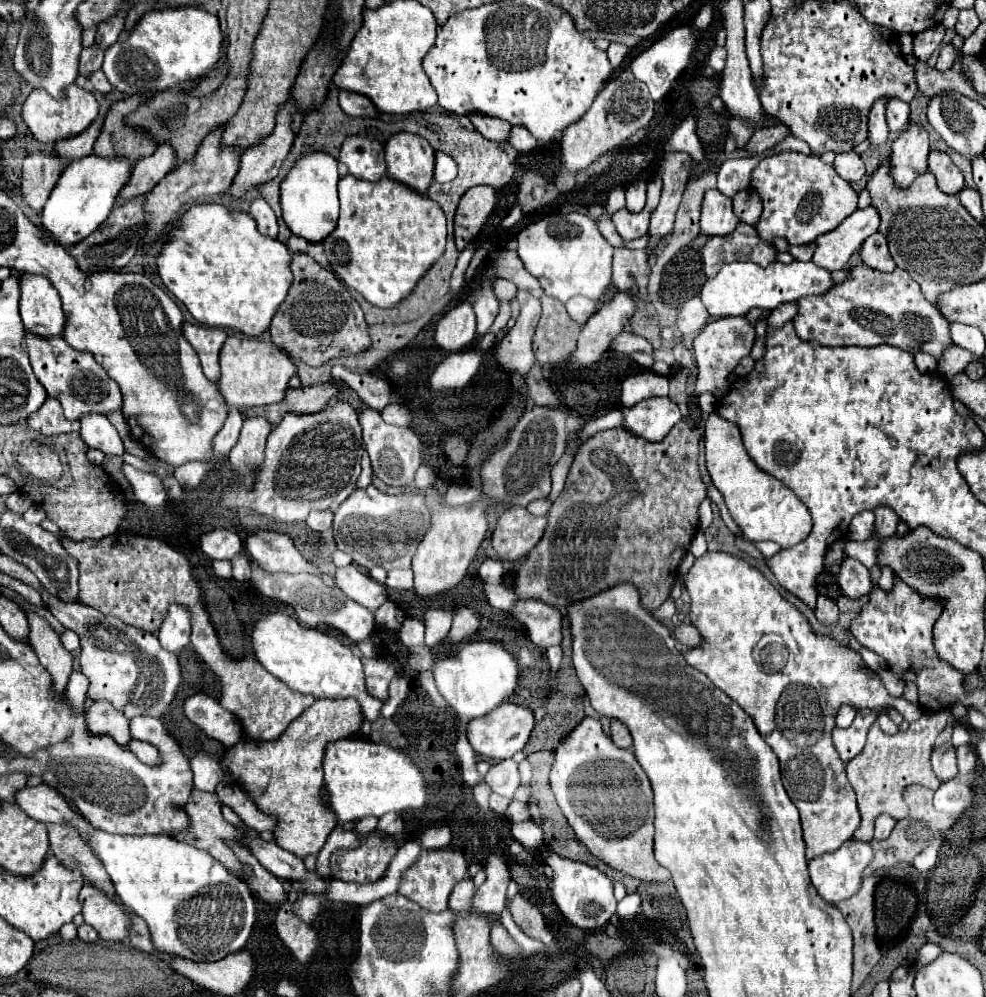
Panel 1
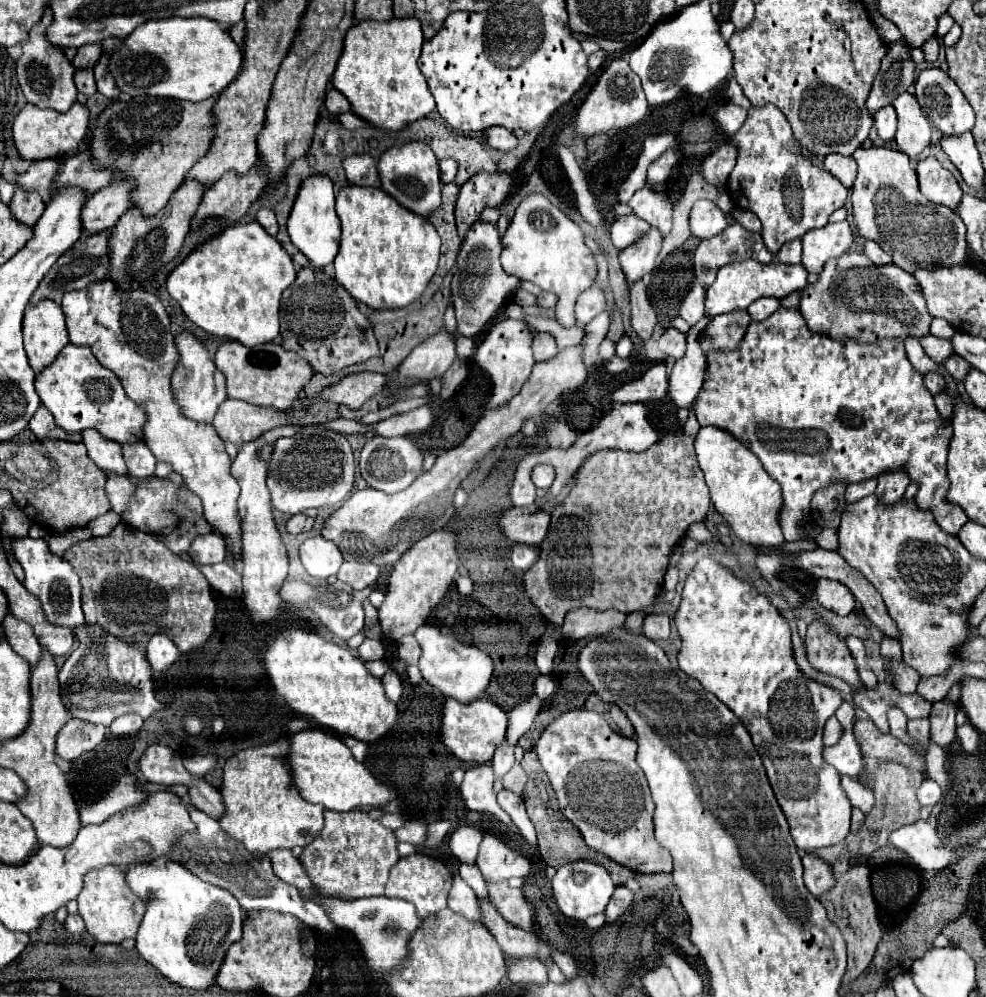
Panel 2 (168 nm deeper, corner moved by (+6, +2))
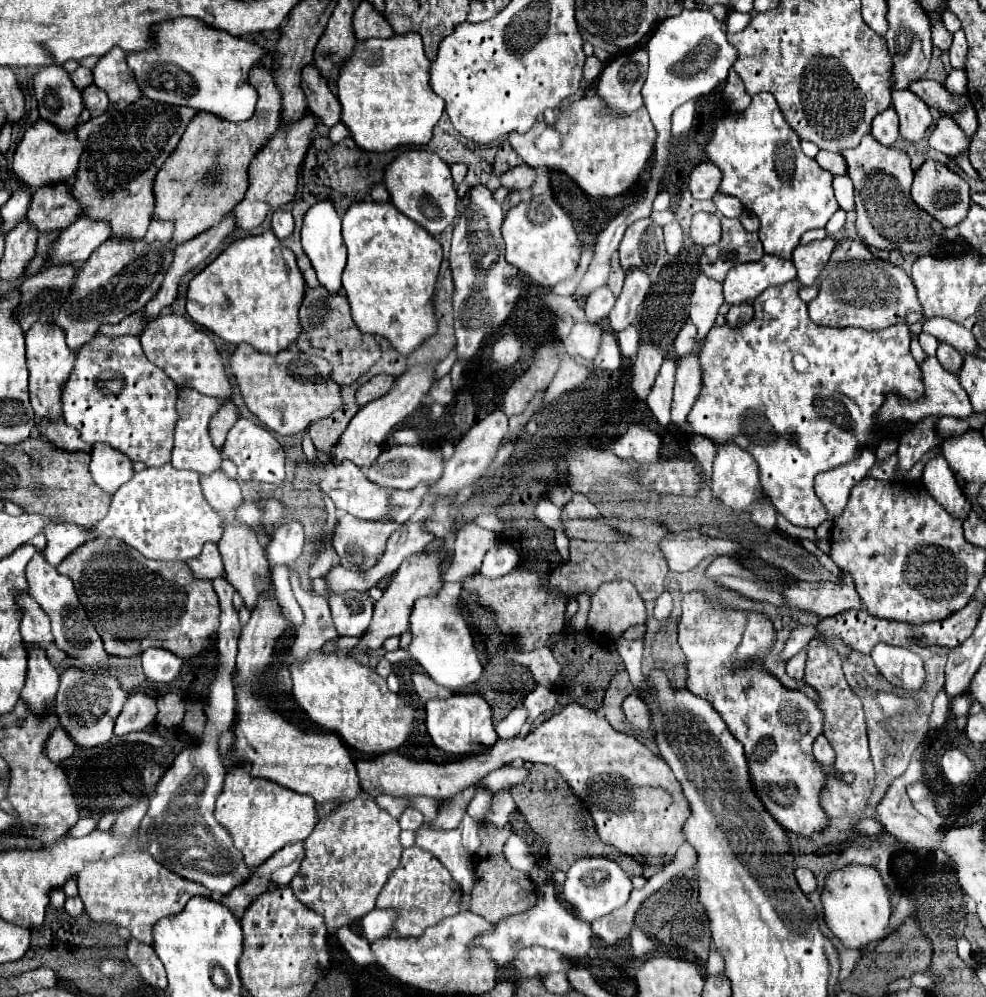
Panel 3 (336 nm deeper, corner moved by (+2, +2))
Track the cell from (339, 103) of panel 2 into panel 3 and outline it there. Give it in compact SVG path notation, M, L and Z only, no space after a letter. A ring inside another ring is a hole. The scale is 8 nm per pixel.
M306 65L302 69L302 89L308 99L308 109L328 127L340 121L342 105L338 97L330 91L328 81L314 65Z

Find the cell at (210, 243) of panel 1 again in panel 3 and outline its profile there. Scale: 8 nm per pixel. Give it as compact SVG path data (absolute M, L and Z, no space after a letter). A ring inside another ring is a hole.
M264 231L260 235L242 237L232 241L232 245L222 251L208 267L204 267L190 283L186 291L186 311L194 323L216 333L228 343L248 343L256 351L272 353L286 349L300 333L298 305L304 297L304 277L296 265L294 253L282 245L282 241L272 233Z

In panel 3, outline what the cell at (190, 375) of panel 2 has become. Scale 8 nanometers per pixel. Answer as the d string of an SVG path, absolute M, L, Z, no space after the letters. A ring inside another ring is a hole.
M182 389L178 391L178 401L176 401L176 413L178 413L178 425L176 425L176 439L174 439L174 449L172 449L172 459L170 463L174 469L192 469L202 475L208 475L216 471L222 463L222 453L214 447L210 441L210 417L226 403L226 399L220 397L206 397L194 389Z

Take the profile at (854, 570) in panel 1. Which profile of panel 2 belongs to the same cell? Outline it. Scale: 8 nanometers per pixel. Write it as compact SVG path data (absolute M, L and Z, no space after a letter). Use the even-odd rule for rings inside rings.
M830 579L816 581L816 599L824 609L834 611L836 615L848 615L854 611L854 595L846 589L846 585Z

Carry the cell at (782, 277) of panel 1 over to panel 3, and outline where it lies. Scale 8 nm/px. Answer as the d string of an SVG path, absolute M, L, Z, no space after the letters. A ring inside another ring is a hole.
M764 255L760 261L742 263L730 269L724 279L724 303L740 305L752 303L764 289L784 285L796 279L794 263L788 259Z

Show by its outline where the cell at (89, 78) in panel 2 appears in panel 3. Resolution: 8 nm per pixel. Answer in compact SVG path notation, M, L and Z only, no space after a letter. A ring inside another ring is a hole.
M88 85L82 91L84 107L90 111L104 111L108 107L108 95L102 89L96 89L96 85Z

